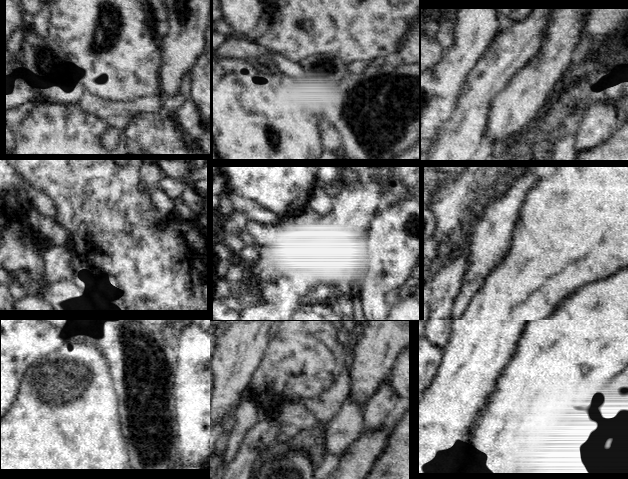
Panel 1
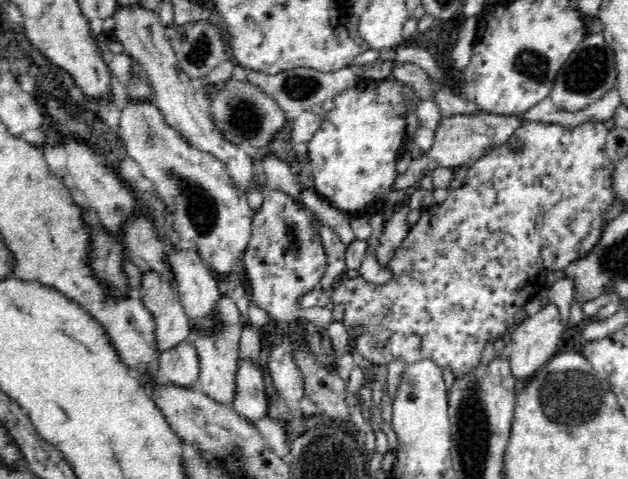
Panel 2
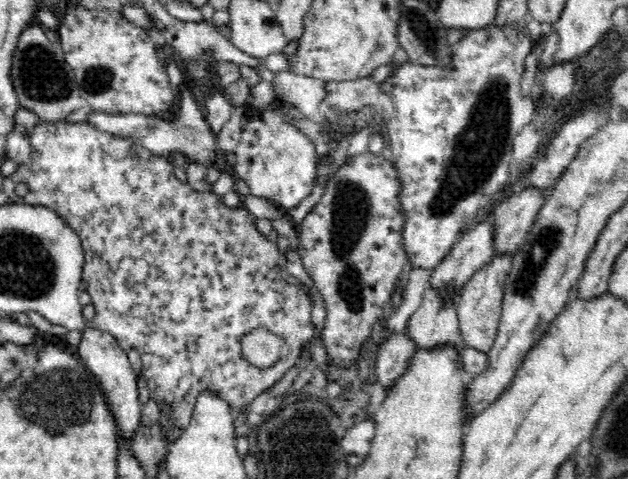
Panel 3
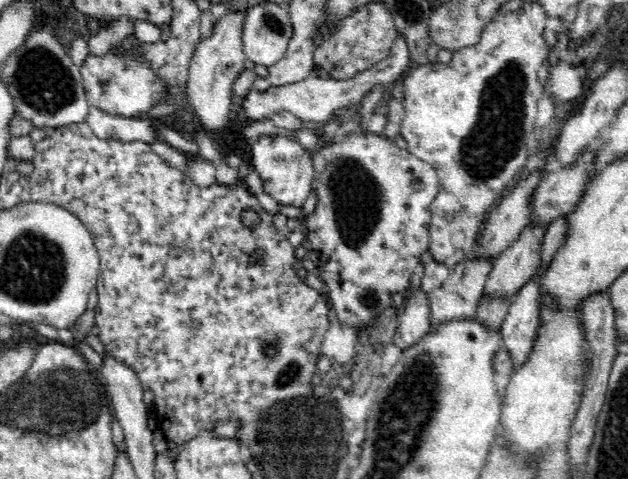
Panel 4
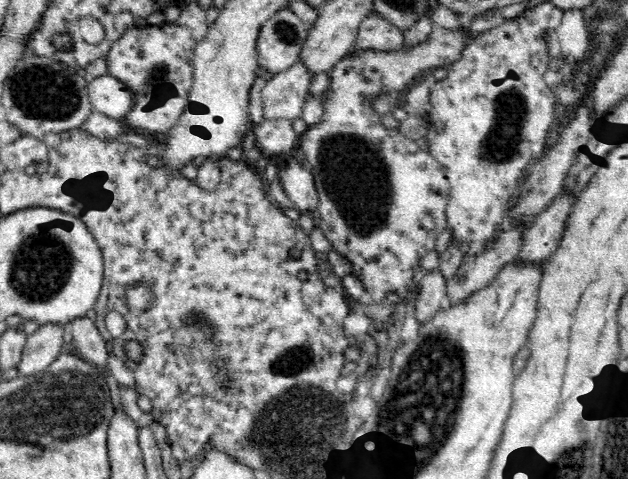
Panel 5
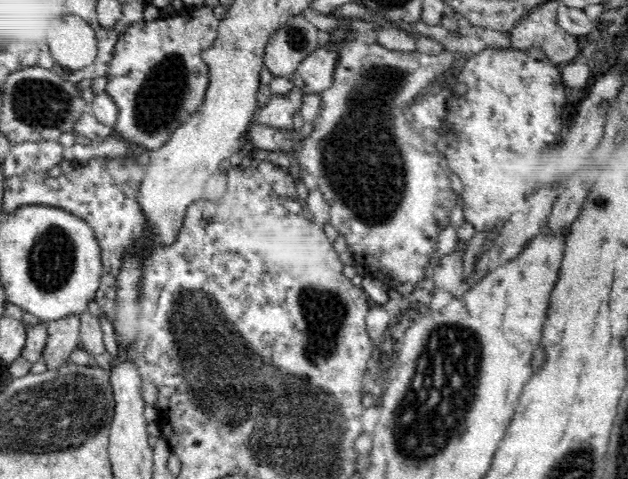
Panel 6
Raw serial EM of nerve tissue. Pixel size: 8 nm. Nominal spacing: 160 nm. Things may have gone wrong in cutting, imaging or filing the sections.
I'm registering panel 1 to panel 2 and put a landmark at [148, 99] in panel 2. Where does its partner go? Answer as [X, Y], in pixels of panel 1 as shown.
[480, 108]

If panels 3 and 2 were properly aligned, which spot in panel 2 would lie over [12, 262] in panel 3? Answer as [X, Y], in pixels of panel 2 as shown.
[615, 262]

